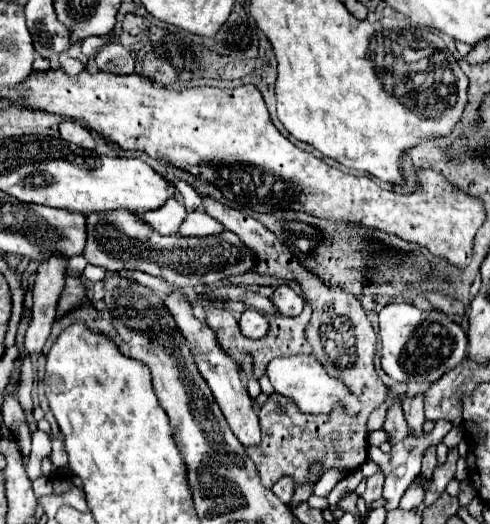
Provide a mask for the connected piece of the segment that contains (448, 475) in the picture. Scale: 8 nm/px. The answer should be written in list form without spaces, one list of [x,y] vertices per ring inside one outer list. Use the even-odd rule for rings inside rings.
[[[448,448],[448,460],[446,460],[446,464],[438,466],[434,470],[434,474],[432,474],[432,486],[426,490],[426,498],[424,498],[426,506],[434,504],[440,498],[440,494],[446,490],[446,484],[454,478],[456,462],[458,462],[458,450],[456,448]]]

